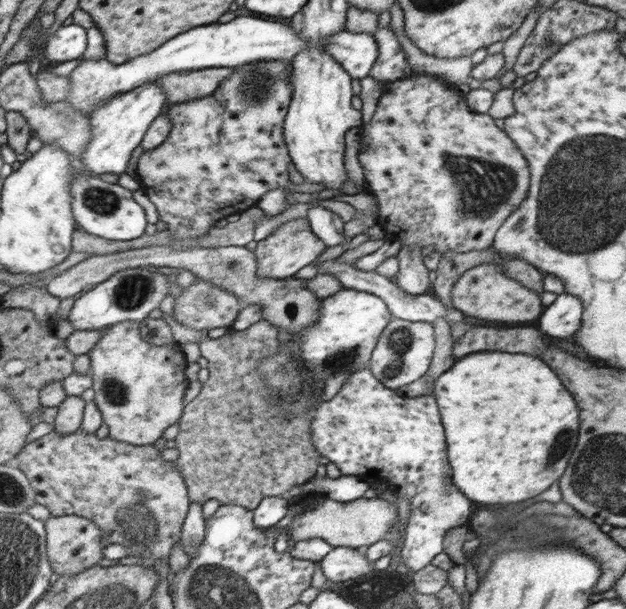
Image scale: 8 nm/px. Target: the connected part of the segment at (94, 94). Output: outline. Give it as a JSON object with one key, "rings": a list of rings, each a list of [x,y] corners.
{"rings":[[[238,16],[226,23],[212,26],[198,26],[173,37],[158,49],[133,58],[124,64],[110,62],[108,58],[92,60],[81,57],[70,74],[72,88],[66,100],[72,107],[90,116],[104,101],[112,100],[116,93],[132,91],[147,82],[154,82],[166,73],[181,70],[212,69],[216,67],[235,68],[256,61],[287,60],[304,48],[305,40],[290,26],[270,22],[252,16]]]}

